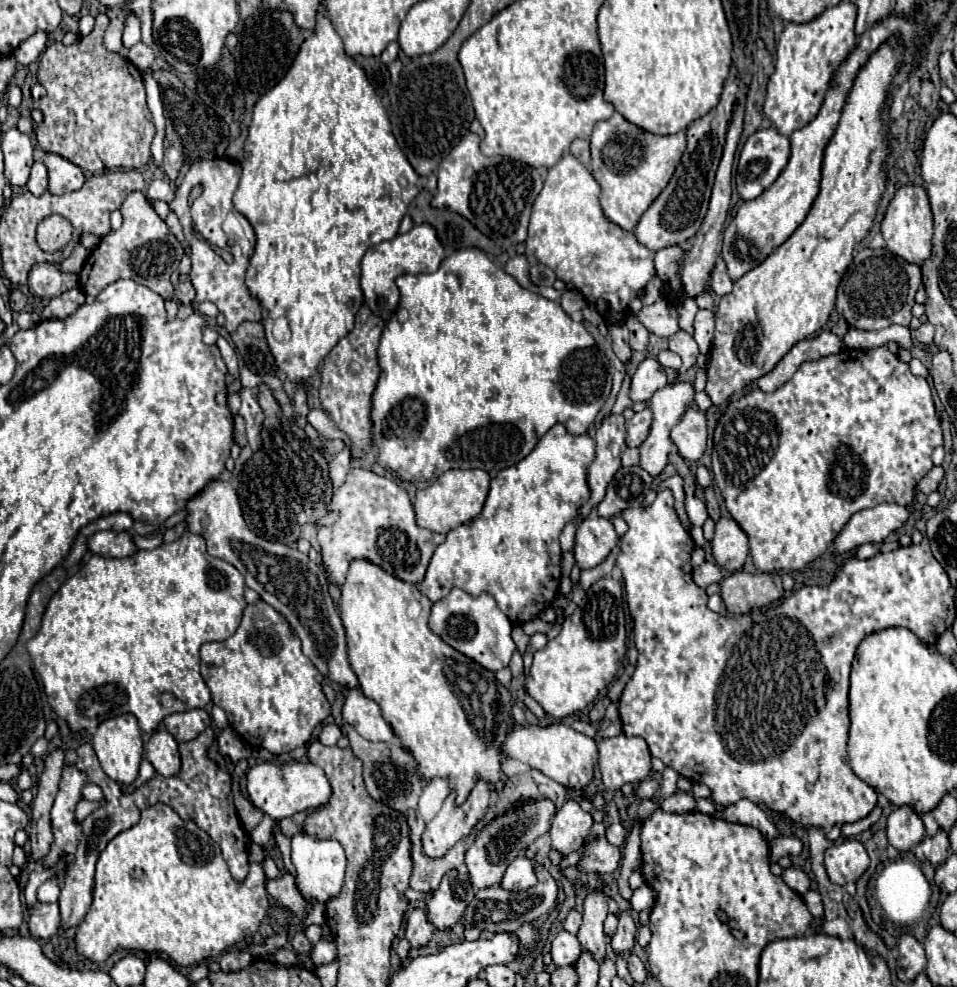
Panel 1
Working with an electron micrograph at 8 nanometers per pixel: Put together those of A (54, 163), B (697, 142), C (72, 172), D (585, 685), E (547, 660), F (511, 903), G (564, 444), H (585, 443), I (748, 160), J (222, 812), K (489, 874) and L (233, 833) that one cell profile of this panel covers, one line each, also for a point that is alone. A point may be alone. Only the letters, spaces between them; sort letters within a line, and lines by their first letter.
A C
B
D E
F
G H
I
J L
K

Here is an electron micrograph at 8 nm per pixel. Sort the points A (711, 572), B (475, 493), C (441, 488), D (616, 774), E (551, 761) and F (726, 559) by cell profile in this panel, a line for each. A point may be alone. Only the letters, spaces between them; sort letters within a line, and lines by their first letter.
A
B C
D
E
F

